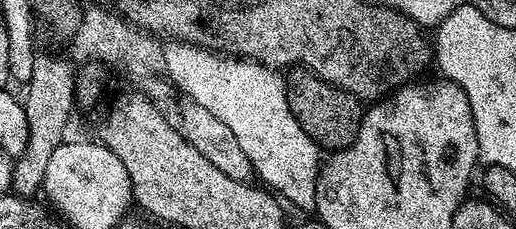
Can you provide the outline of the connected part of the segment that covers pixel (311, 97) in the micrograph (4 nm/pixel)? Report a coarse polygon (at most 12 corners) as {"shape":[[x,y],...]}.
{"shape":[[311,70],[285,79],[286,107],[326,152],[352,145],[363,99]]}

